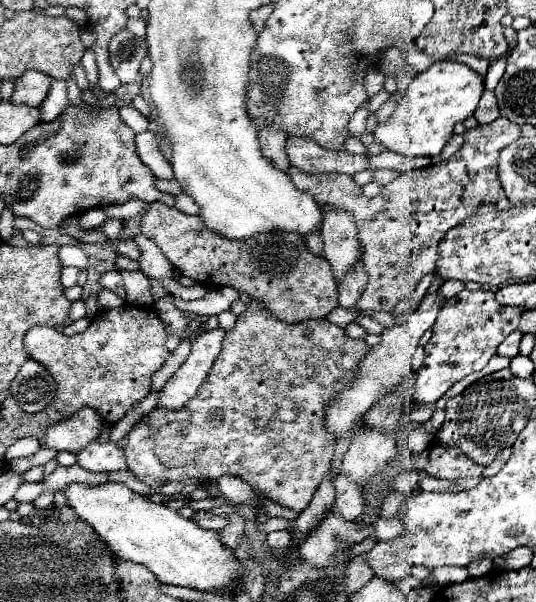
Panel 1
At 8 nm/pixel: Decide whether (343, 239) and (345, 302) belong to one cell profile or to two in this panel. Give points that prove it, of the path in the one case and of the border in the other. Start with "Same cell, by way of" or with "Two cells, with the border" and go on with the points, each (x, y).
Two cells, with the border (337, 281), (342, 279), (344, 274), (351, 270), (352, 266), (356, 265), (356, 262), (362, 255)

